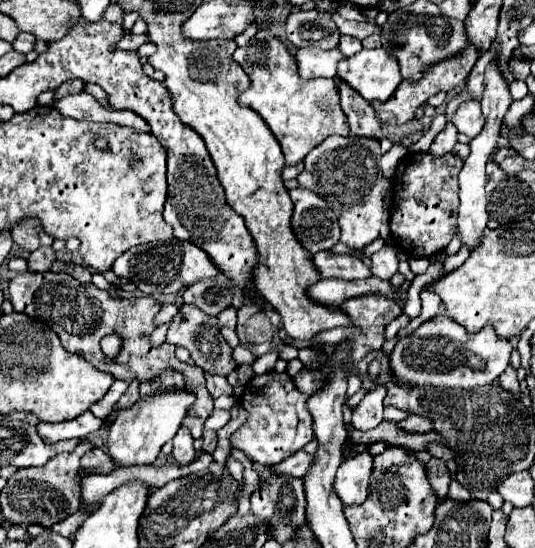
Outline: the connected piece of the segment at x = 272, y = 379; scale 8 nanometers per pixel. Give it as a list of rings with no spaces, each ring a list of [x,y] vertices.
[[[267,373],[267,383],[263,385],[263,391],[245,391],[239,399],[241,407],[249,413],[247,417],[247,423],[243,423],[233,435],[231,435],[231,447],[243,451],[251,461],[257,461],[261,465],[277,465],[281,463],[283,459],[287,459],[289,455],[293,455],[295,451],[303,449],[311,439],[313,439],[313,417],[309,415],[309,409],[307,409],[307,399],[309,395],[297,391],[293,379],[289,373]]]

